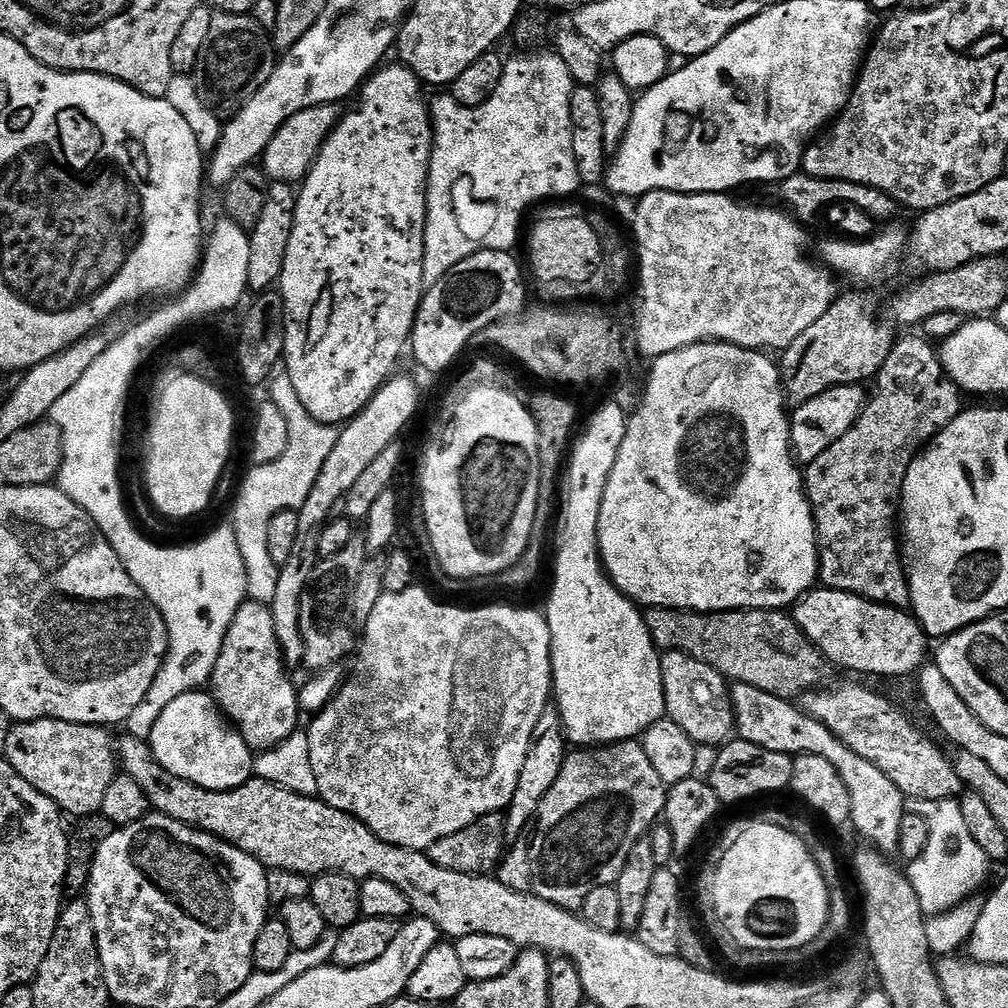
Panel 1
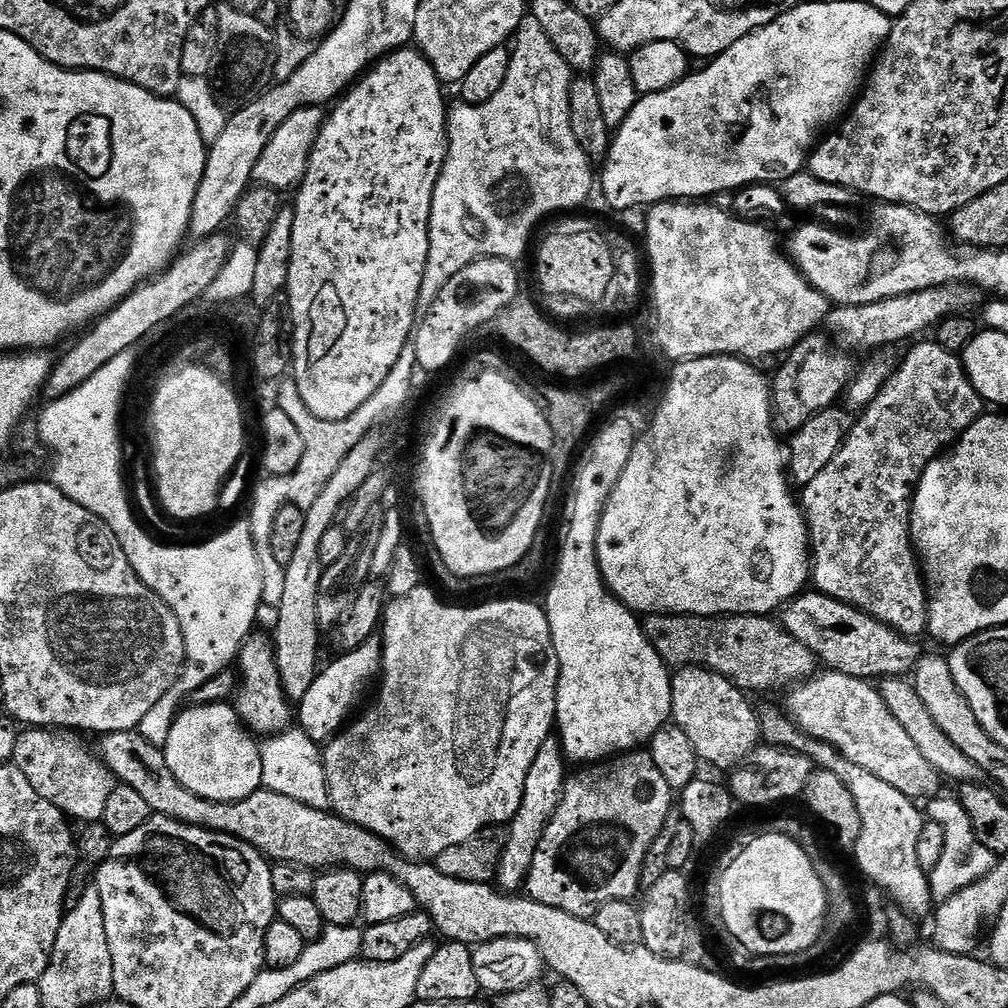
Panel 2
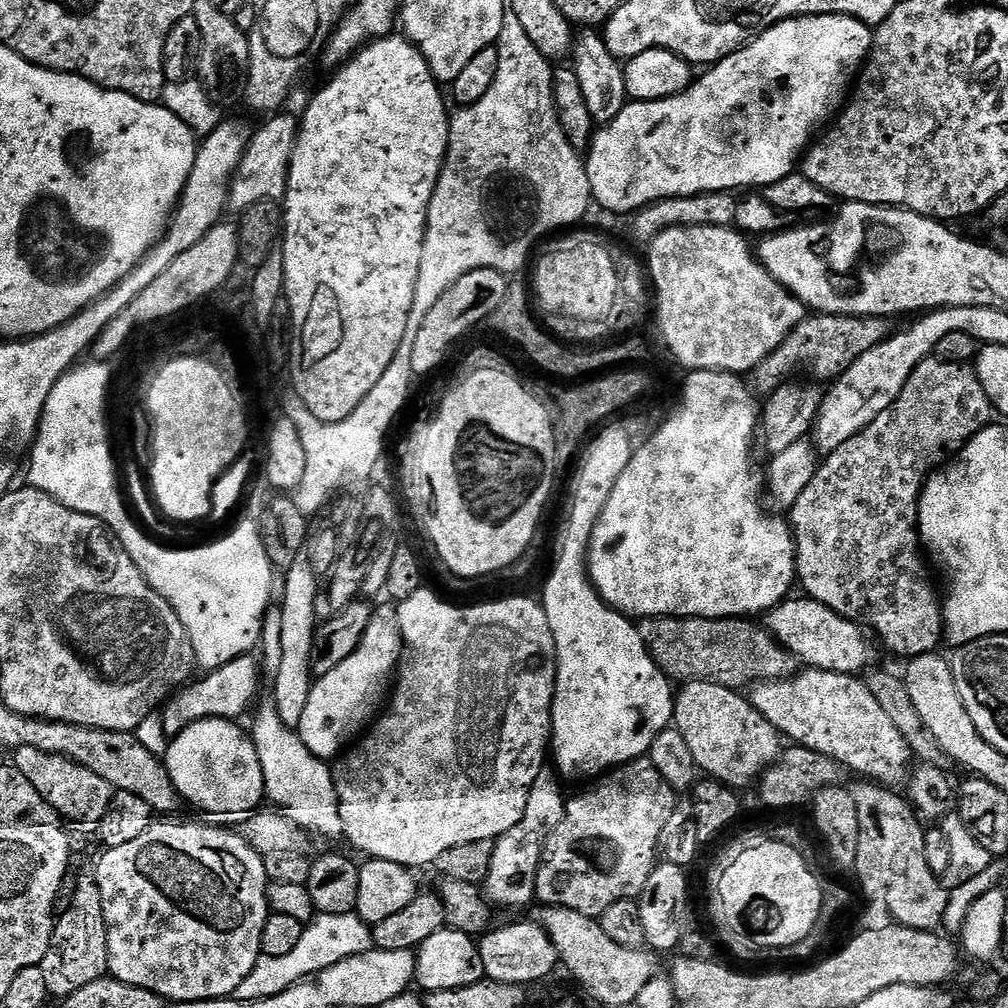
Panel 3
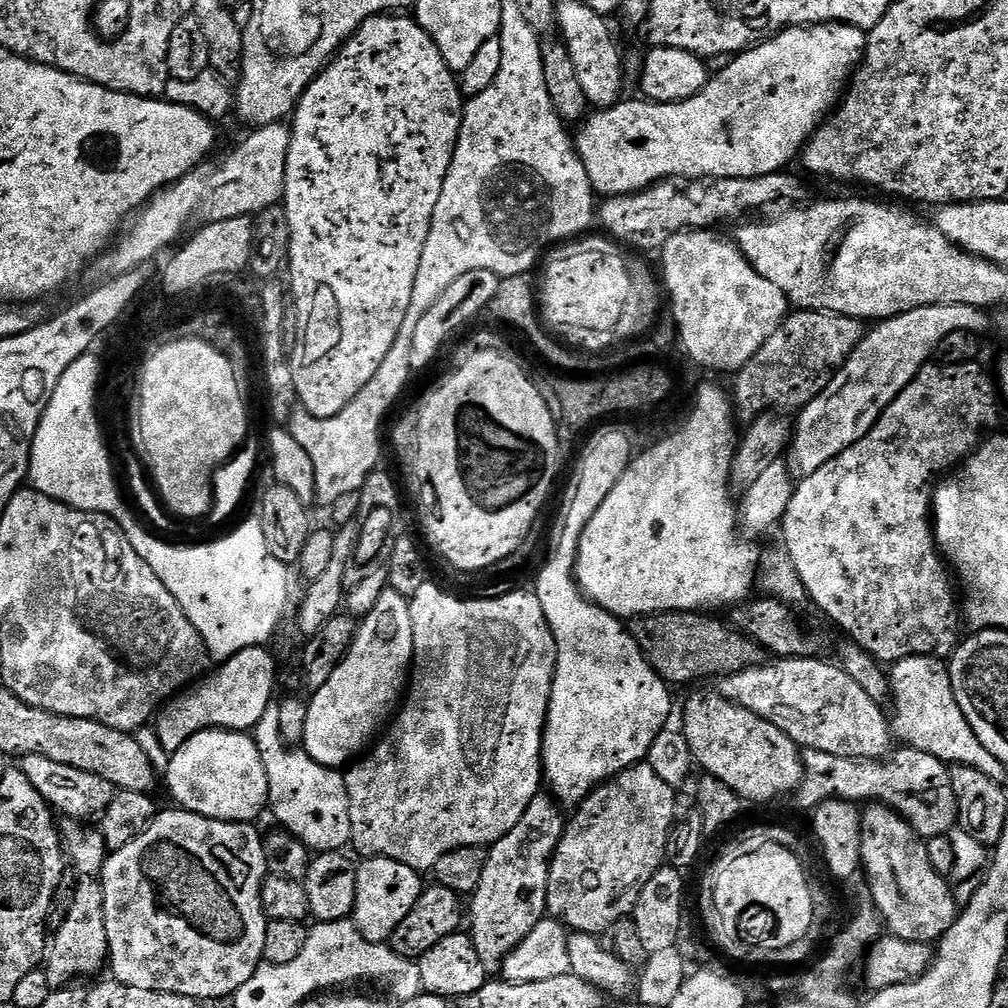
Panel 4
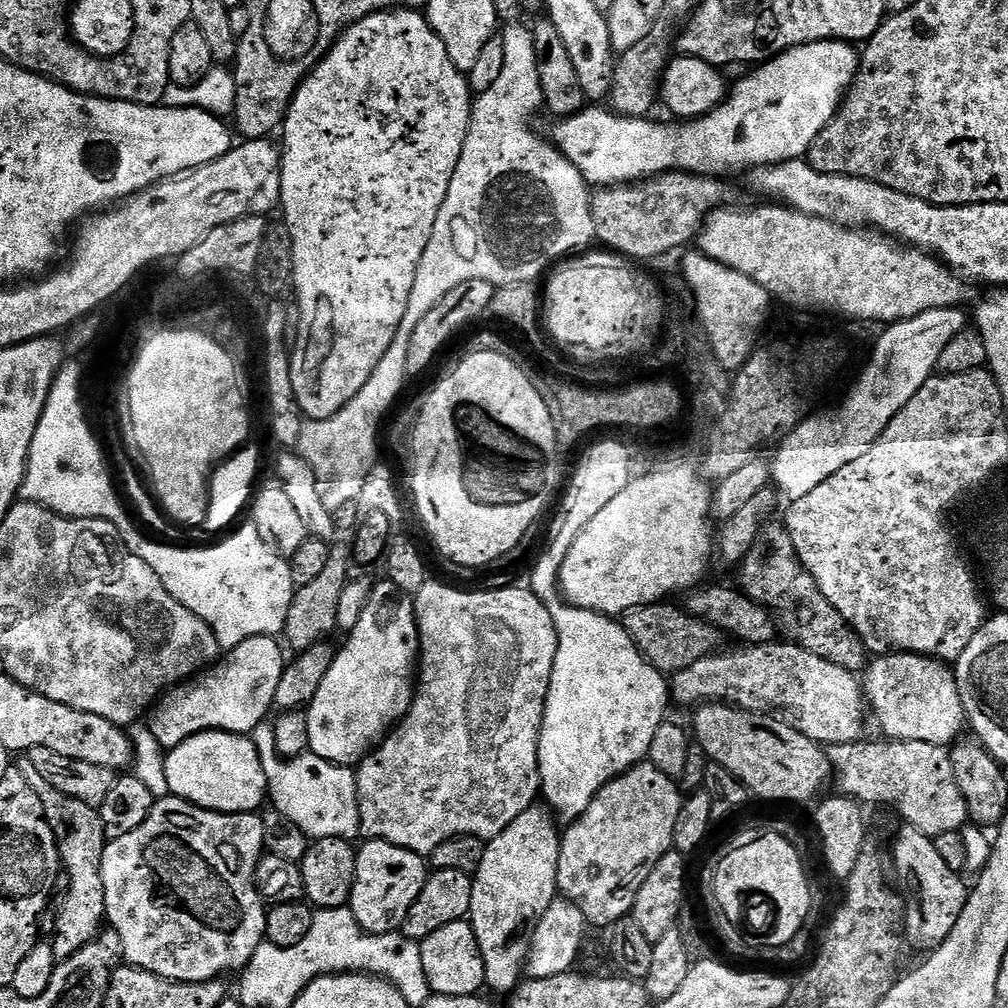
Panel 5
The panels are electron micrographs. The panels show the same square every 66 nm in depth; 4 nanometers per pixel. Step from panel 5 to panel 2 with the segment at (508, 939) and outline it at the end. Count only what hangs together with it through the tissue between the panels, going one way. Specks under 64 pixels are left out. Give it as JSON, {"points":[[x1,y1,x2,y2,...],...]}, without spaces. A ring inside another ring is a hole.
{"points":[[546,738,538,750,530,770,526,774,522,800,516,810,515,816,510,821,510,827,506,832,506,839,502,844,500,862,494,877,495,883,505,892,515,893,516,888,525,883,528,864,532,861,532,851,536,847,536,841,540,837,545,825,548,824,552,811,556,808,556,802,560,799,560,793,564,790,566,779,566,757,561,748,559,739]]}

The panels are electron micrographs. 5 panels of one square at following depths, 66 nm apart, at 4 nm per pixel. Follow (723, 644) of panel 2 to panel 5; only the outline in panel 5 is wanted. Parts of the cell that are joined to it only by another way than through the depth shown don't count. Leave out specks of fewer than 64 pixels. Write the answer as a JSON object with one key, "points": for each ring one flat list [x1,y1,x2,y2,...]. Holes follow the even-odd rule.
{"points":[[672,602,631,608,630,611,624,613,622,623,648,663,653,664,662,673,675,674,713,655,721,647,719,644,722,636,705,620,690,616,683,607,675,608,674,605,668,603]]}

